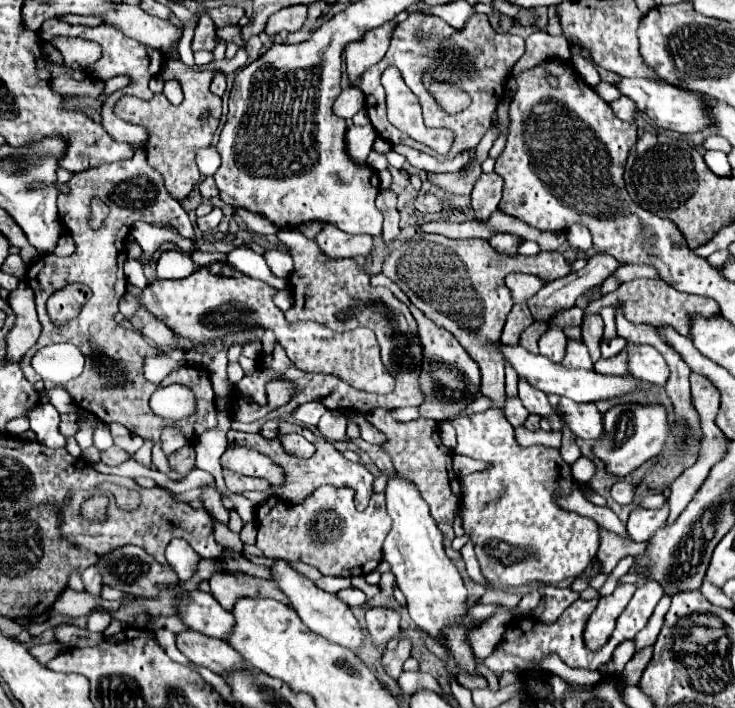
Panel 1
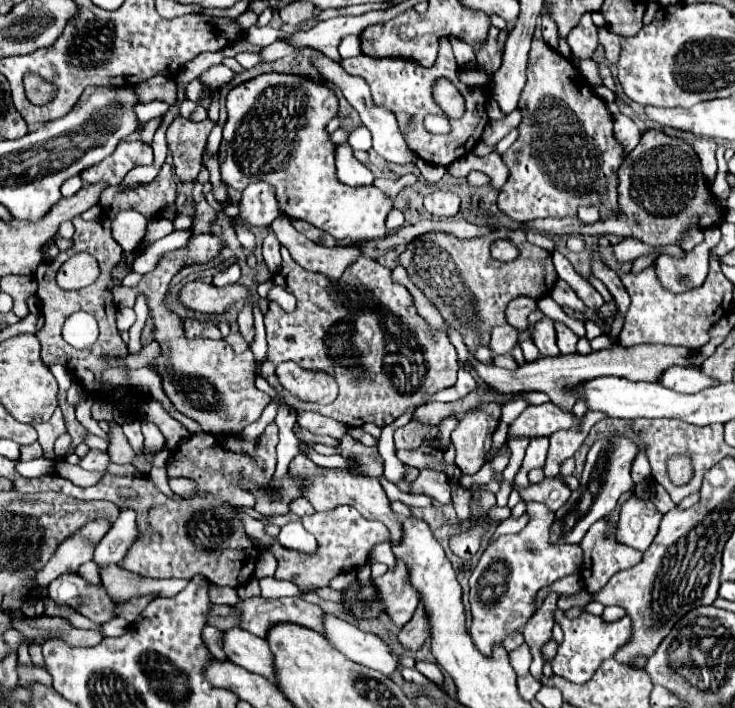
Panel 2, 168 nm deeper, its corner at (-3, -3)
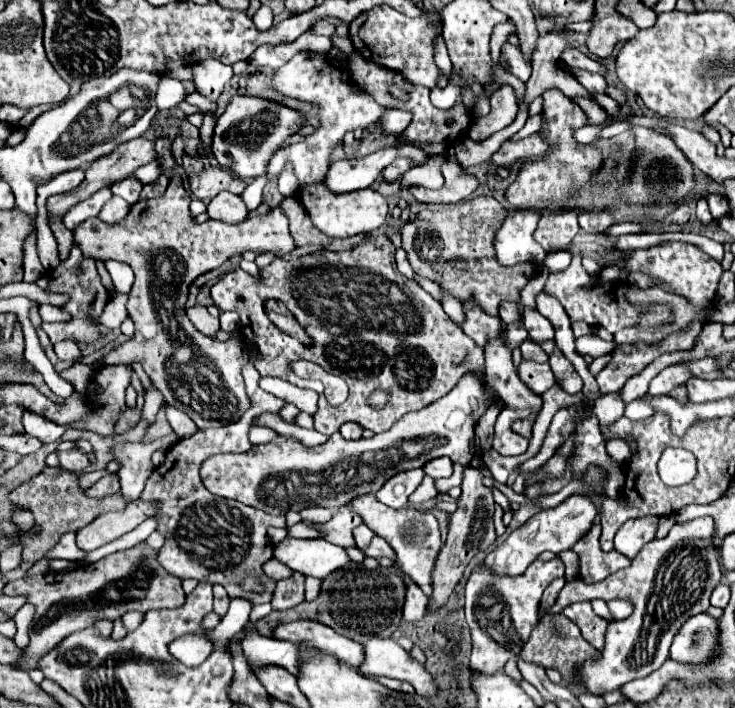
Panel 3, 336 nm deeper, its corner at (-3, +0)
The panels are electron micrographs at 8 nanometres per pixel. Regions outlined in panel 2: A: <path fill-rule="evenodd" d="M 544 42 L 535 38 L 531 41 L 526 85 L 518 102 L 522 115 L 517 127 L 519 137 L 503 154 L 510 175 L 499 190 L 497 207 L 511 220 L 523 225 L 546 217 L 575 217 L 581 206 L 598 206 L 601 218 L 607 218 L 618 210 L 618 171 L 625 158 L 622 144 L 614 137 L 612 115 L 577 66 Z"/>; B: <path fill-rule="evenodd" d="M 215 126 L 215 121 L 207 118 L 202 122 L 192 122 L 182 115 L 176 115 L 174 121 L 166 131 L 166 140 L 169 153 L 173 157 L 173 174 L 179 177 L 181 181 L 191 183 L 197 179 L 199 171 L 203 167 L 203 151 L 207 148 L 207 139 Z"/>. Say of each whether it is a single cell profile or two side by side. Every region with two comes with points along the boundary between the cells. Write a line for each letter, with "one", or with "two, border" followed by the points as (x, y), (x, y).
A: one
B: one

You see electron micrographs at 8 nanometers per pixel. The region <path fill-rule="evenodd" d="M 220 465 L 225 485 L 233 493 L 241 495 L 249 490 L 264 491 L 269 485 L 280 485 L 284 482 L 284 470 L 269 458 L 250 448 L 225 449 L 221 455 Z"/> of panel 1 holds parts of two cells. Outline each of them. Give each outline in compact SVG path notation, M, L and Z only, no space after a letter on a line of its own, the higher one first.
M250 448L225 449L220 459L221 469L245 476L265 478L270 485L284 482L284 470L269 458Z
M222 469L222 475L225 479L225 485L233 493L241 495L249 490L264 491L269 488L270 482L265 478L245 476L232 470Z

